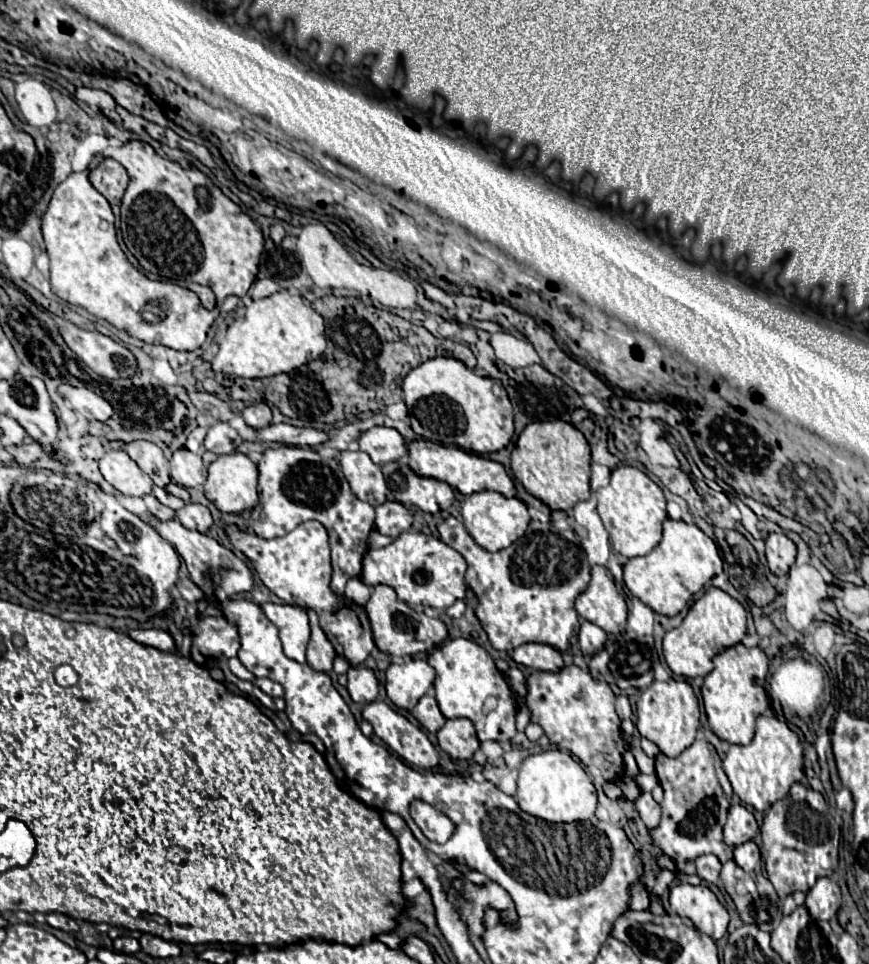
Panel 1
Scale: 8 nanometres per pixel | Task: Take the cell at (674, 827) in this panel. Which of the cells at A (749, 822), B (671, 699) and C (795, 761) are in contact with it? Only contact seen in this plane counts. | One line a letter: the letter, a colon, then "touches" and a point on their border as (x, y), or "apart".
A: touches (722, 828)
B: touches (681, 753)
C: touches (727, 778)

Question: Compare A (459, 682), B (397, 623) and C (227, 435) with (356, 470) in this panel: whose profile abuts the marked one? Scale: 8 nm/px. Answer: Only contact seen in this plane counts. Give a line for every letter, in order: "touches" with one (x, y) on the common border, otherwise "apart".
A: apart
B: apart
C: apart

